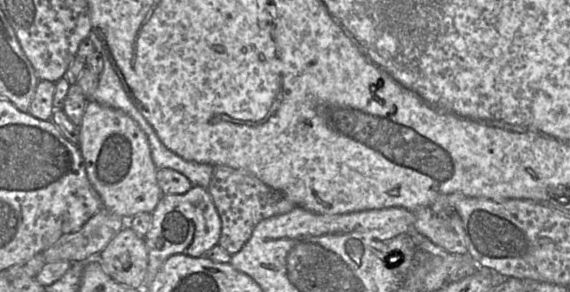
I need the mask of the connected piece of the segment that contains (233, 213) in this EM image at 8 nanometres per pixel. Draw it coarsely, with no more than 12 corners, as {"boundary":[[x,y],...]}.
{"boundary":[[214,166],[207,189],[231,256],[297,207],[252,173]]}

